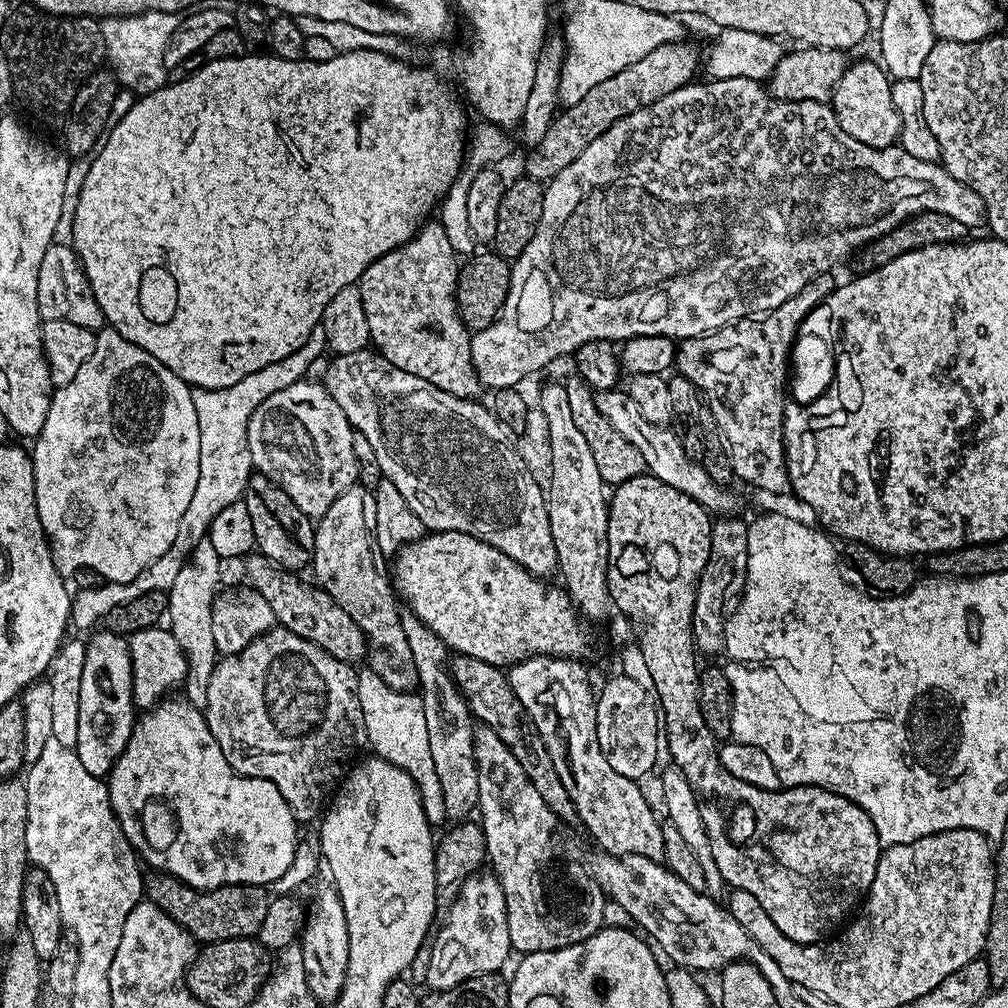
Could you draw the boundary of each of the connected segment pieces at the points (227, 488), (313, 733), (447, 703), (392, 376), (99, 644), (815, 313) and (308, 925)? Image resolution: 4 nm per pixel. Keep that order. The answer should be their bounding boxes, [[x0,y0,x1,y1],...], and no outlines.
[[70,326,327,633],[203,626,368,821],[403,618,478,821],[323,350,557,578],[75,630,138,777],[785,292,840,416],[298,878,350,1006]]

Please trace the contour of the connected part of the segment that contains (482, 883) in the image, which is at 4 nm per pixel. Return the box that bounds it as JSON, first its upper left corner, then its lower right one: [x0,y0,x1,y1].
[423,870,513,993]

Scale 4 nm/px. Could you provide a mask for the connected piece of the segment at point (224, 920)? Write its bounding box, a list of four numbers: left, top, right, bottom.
[144,871,270,944]

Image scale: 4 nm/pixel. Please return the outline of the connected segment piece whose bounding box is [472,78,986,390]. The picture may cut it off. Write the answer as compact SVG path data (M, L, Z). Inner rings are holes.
M726 78L725 80L709 79L708 84L699 84L693 82L685 84L683 88L674 90L670 94L666 94L666 98L662 98L658 102L654 102L649 108L640 108L634 114L630 114L626 118L622 118L618 122L614 122L614 126L610 126L610 130L606 130L606 134L602 134L598 138L594 138L594 142L590 142L590 146L586 146L586 150L582 150L582 154L578 154L578 158L574 158L574 162L570 162L570 166L566 166L566 170L562 170L557 176L547 181L544 189L544 203L542 205L542 218L538 224L537 233L531 239L530 244L526 246L520 257L516 258L511 265L512 277L510 278L510 290L506 294L506 302L502 306L500 315L496 317L496 321L490 326L479 329L472 338L472 361L476 367L476 372L480 376L480 383L485 389L495 390L498 388L514 388L523 385L524 376L532 376L539 368L547 366L551 360L556 360L559 356L571 357L582 346L586 346L586 342L594 342L595 340L610 340L613 342L627 342L634 336L671 336L677 341L687 340L689 336L703 336L705 332L715 332L718 328L726 328L736 323L738 320L746 320L755 317L757 314L767 314L772 309L782 306L787 300L791 300L793 296L798 294L798 290L802 290L802 286L809 284L814 277L820 272L832 272L835 264L840 264L848 255L859 253L868 247L873 240L879 240L885 236L890 230L894 230L900 225L901 220L907 220L909 216L917 216L919 212L937 212L938 214L950 214L950 218L958 218L958 222L962 222L970 230L976 230L979 224L983 225L986 220L986 209L984 200L970 186L966 186L962 182L958 182L958 178L954 178L944 169L943 163L935 160L923 160L922 158L914 158L914 154L906 154L906 150L899 146L891 148L871 148L862 142L858 142L854 138L850 138L850 134L846 134L846 130L842 130L838 126L837 116L833 114L832 108L825 102L818 101L784 101L773 100L771 95L766 91L765 85L759 80L751 80L750 78ZM856 200L864 207L864 212L856 212Z

